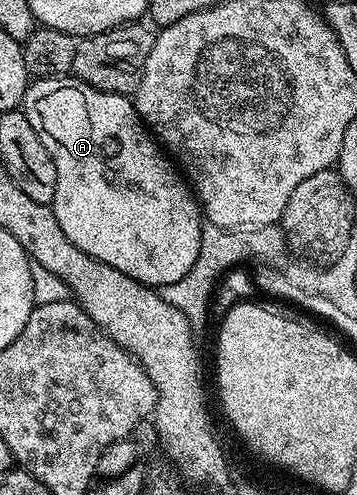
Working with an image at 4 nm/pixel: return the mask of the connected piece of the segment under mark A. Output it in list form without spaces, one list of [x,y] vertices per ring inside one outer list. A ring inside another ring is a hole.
[[[74,75],[38,77],[28,86],[22,112],[26,115],[26,119],[30,119],[30,127],[34,127],[34,131],[38,131],[38,139],[42,139],[42,147],[46,147],[46,151],[50,151],[50,155],[54,159],[56,186],[51,203],[52,210],[58,219],[58,227],[62,227],[66,239],[70,239],[70,243],[74,243],[74,247],[78,247],[78,251],[86,251],[86,255],[122,271],[122,275],[130,275],[130,279],[140,281],[149,287],[163,287],[178,283],[178,279],[182,279],[186,275],[186,271],[190,271],[190,267],[194,267],[194,259],[198,259],[198,251],[202,247],[200,202],[190,188],[189,182],[182,176],[181,170],[169,160],[155,136],[141,121],[131,96],[91,89],[89,85],[82,84]]]

